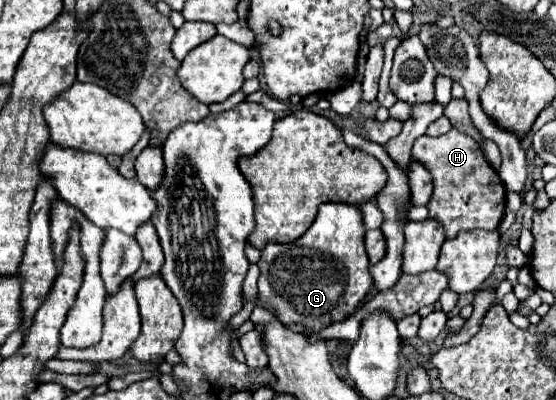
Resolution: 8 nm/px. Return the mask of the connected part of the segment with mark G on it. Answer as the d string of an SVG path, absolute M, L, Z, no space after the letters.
M329 202L319 206L319 214L313 226L291 244L269 244L263 248L259 268L259 298L275 312L275 316L285 324L303 324L311 332L321 332L335 322L349 318L355 308L365 300L373 280L369 280L369 258L363 246L365 226L361 220L359 206Z

